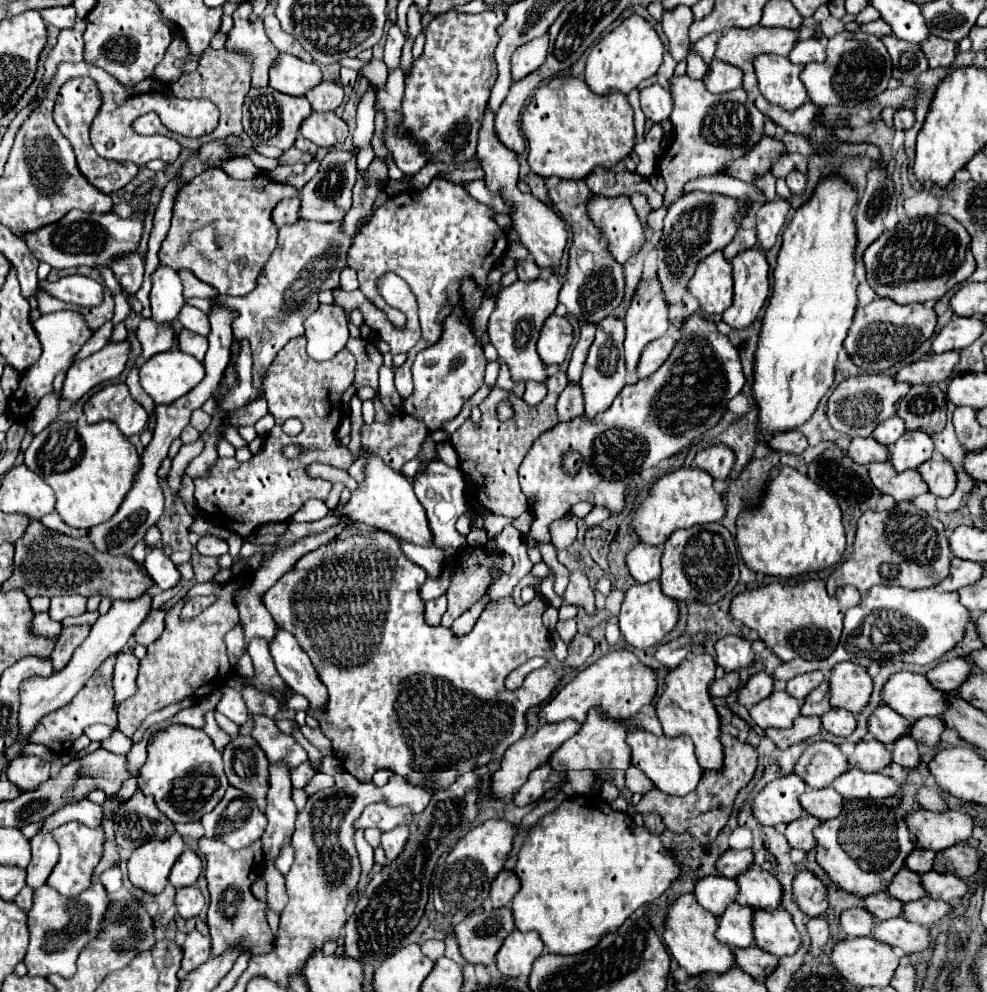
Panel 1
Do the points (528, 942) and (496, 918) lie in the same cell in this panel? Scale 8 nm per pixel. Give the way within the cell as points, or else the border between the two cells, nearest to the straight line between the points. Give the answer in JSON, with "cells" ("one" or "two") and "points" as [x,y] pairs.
{"cells":"two","points":[[494,964],[494,962],[496,961],[497,951],[499,951],[501,945],[503,945],[503,943],[505,942],[507,935],[515,928]]}

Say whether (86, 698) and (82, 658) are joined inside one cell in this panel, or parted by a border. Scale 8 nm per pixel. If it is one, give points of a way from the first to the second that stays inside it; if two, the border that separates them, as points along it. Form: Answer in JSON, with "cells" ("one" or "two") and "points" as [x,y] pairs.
{"cells":"two","points":[[29,737],[46,716],[49,716],[57,709],[66,707],[75,698],[75,695],[87,684],[87,681],[107,657],[116,656]]}

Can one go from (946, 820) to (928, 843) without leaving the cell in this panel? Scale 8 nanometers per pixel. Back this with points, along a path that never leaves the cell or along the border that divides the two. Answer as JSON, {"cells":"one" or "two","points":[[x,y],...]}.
{"cells":"one","points":[[927,842]]}

